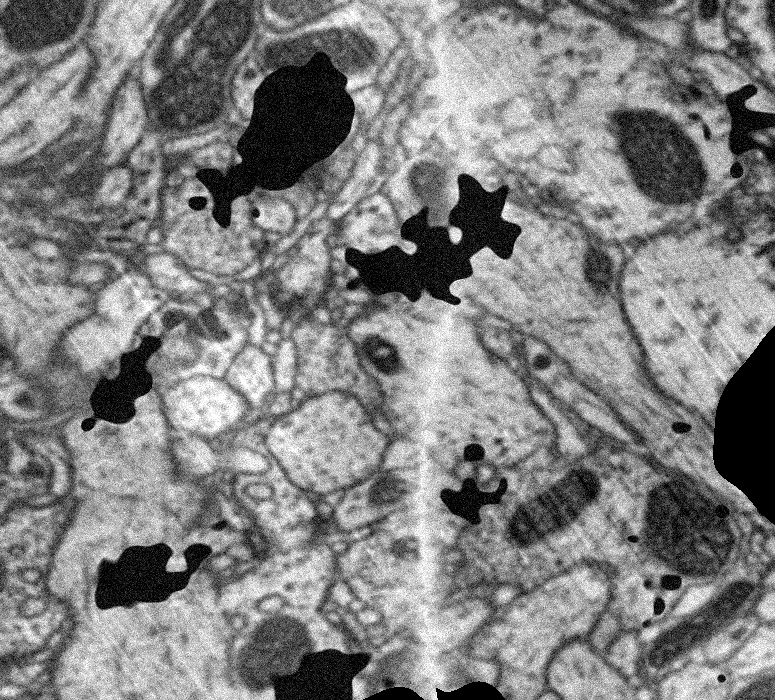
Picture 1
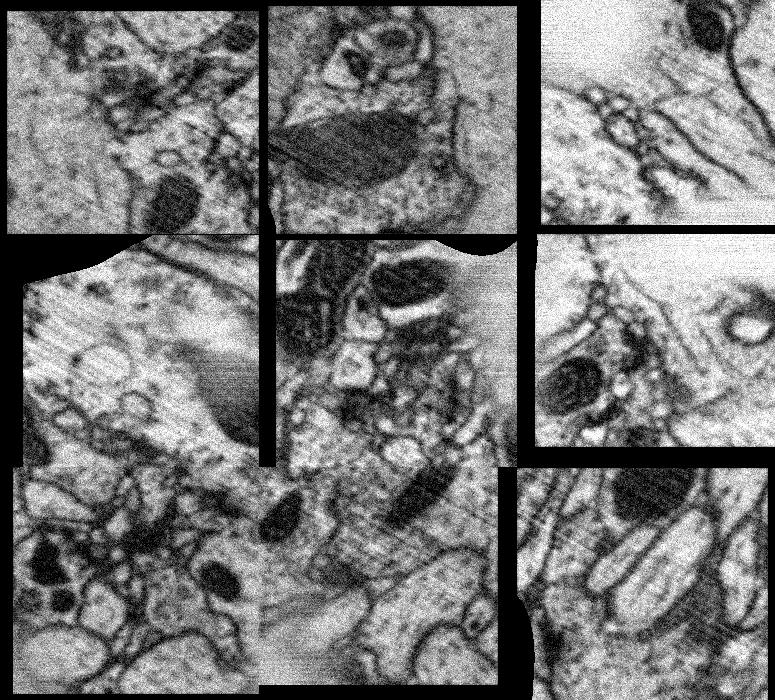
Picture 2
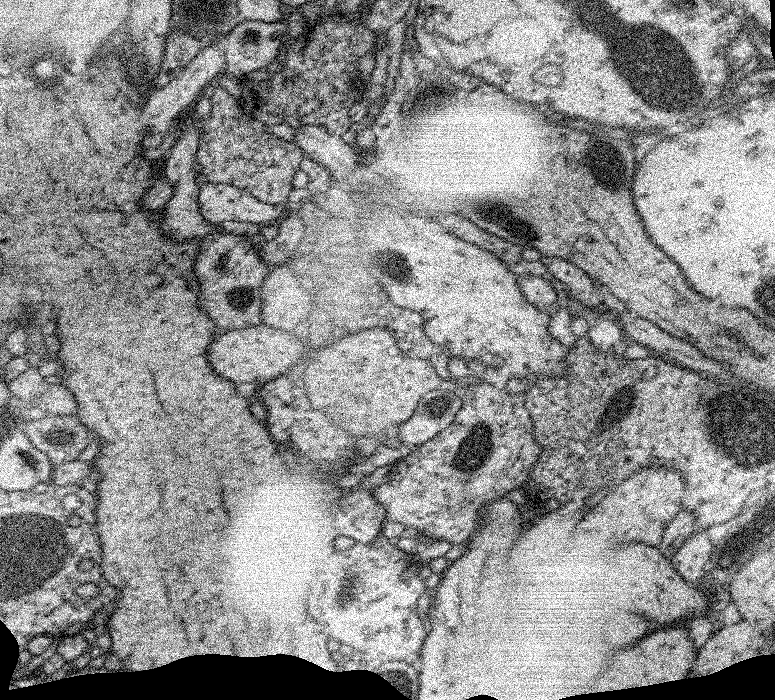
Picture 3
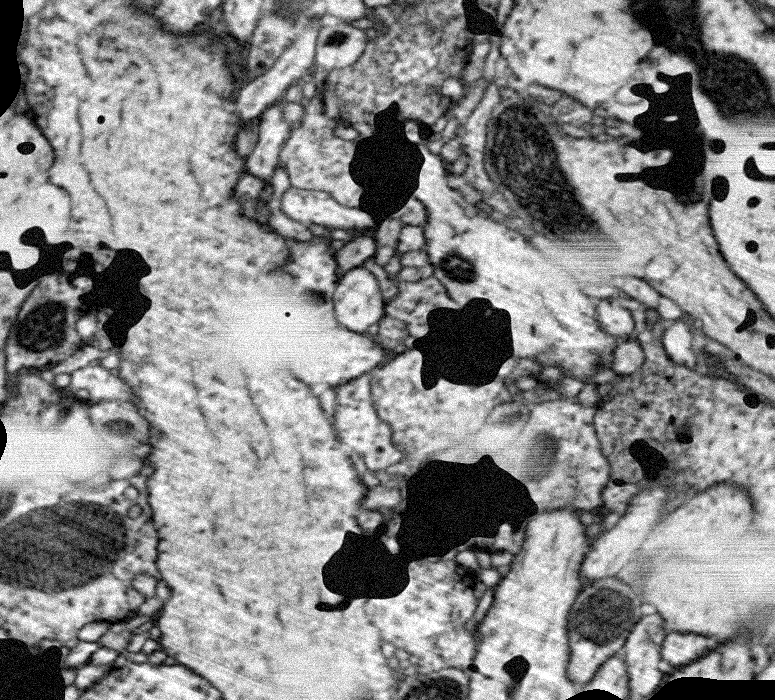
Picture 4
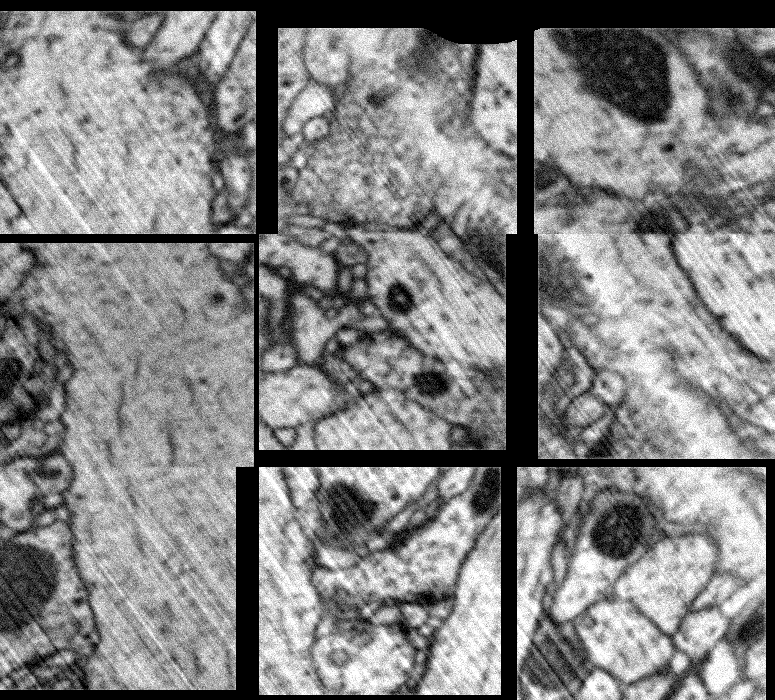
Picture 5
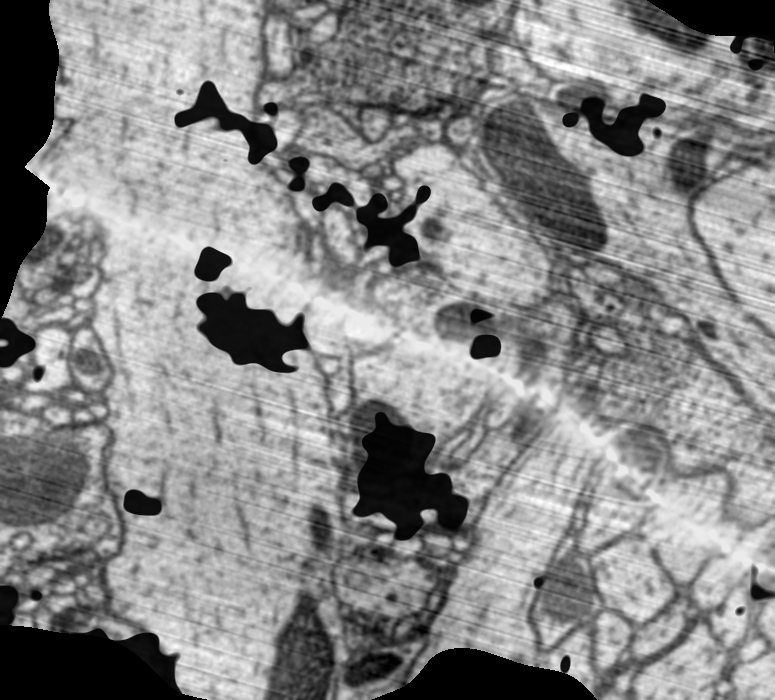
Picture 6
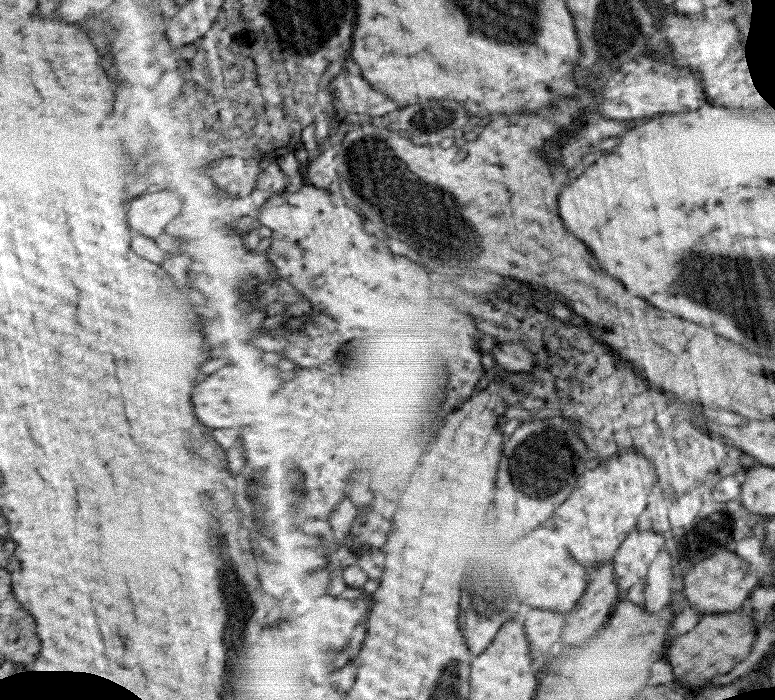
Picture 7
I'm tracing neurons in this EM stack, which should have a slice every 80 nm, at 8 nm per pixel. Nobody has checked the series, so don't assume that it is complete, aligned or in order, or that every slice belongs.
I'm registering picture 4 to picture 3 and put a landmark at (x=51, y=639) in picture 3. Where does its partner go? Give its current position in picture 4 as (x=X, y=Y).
(x=103, y=628)

